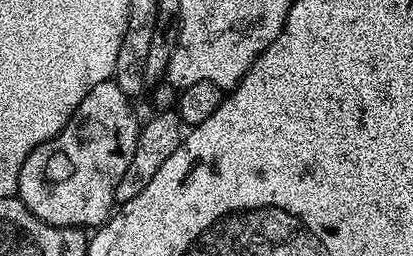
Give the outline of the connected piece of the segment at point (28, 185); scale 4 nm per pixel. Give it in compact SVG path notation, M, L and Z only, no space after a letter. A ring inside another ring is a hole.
M112 79L100 83L100 87L92 87L66 126L24 159L16 196L36 219L83 231L93 230L110 220L116 209L116 186L138 142L140 117L130 105L133 105L131 98L126 97Z

